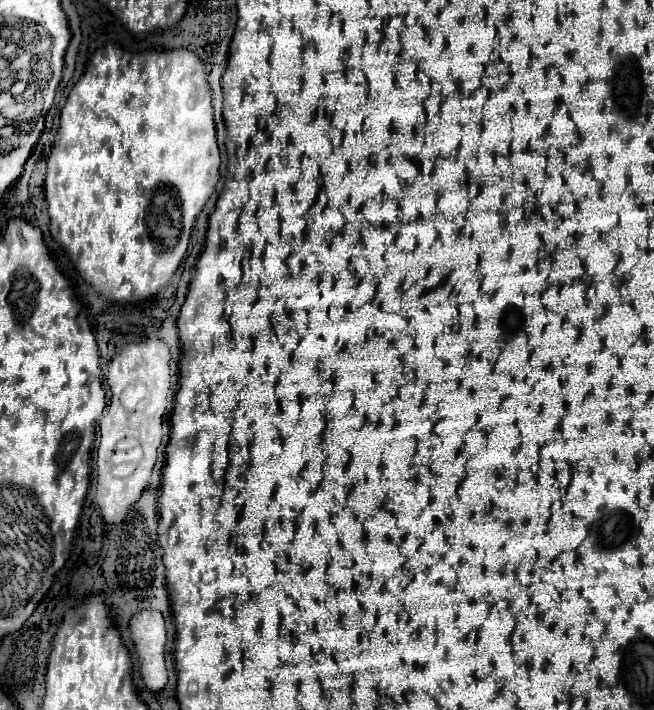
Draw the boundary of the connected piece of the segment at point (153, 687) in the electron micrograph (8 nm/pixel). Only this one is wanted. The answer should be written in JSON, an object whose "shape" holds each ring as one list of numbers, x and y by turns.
{"shape":[[141,610,131,618,129,628,137,646,137,656,145,686,151,692,163,690,167,684,167,668,163,658,167,630,161,612]]}

